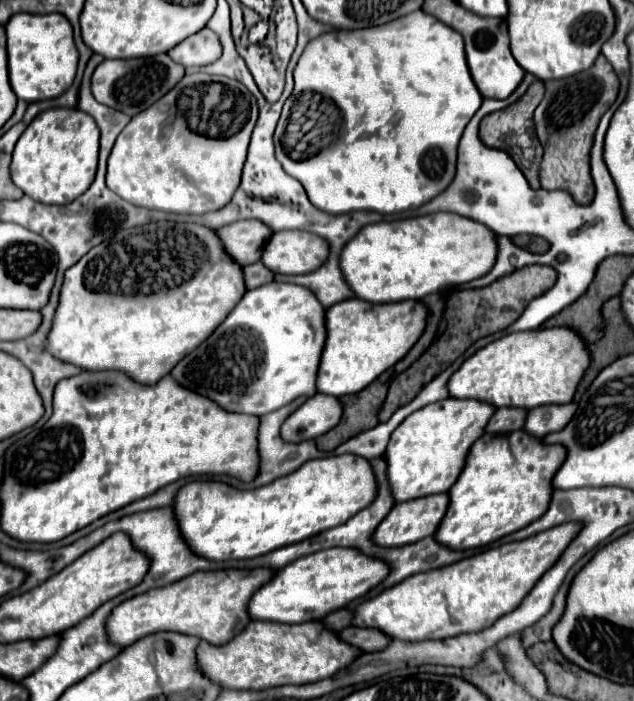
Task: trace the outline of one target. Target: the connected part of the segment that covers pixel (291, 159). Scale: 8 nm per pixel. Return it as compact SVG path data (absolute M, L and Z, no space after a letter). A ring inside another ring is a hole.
M423 10L375 28L333 30L309 40L293 76L293 96L299 98L309 92L309 106L313 112L323 110L325 120L319 120L321 114L317 114L305 128L301 126L299 140L275 140L275 156L283 170L303 184L311 204L331 214L353 210L375 210L383 214L415 210L443 192L455 176L457 144L463 128L483 100L463 60L463 38ZM315 122L327 122L323 132L311 138L305 136Z

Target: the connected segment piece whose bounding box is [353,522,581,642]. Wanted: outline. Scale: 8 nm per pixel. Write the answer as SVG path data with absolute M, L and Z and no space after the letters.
M577 522L559 524L547 532L529 536L527 540L507 542L463 558L451 566L415 574L357 606L353 624L361 628L379 628L391 638L411 642L443 640L465 632L479 632L511 612L529 594L539 576L559 560L563 548L567 548L579 530L581 524Z

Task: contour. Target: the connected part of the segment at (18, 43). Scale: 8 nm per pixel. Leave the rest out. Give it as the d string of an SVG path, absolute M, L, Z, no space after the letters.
M19 12L5 24L9 80L19 100L37 102L61 96L75 78L79 52L73 42L73 28L63 14L27 14Z

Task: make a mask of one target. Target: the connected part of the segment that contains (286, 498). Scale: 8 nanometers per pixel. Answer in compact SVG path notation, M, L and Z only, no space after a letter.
M355 454L315 458L299 470L255 490L237 490L215 480L193 480L175 498L175 516L191 550L209 560L243 560L267 554L345 524L377 496L371 464Z

